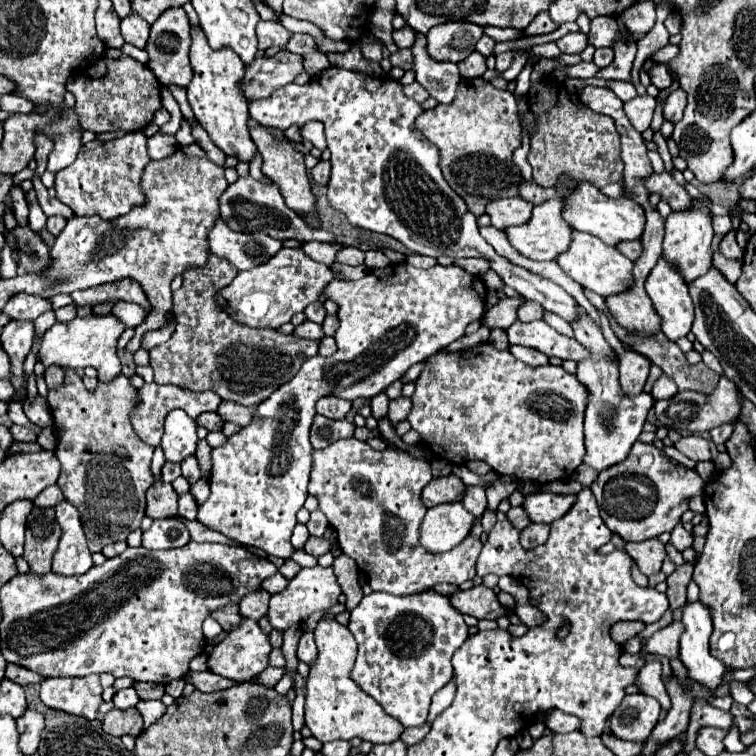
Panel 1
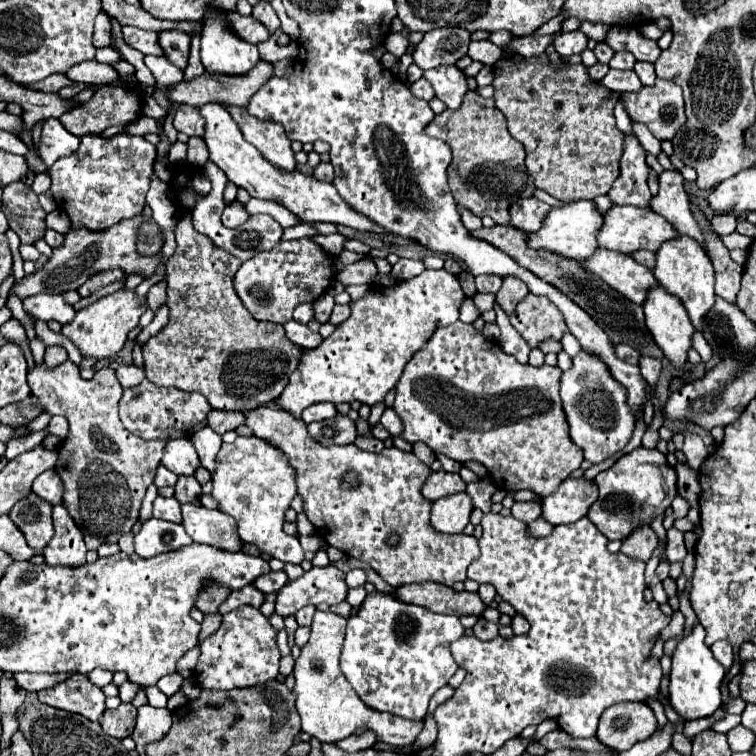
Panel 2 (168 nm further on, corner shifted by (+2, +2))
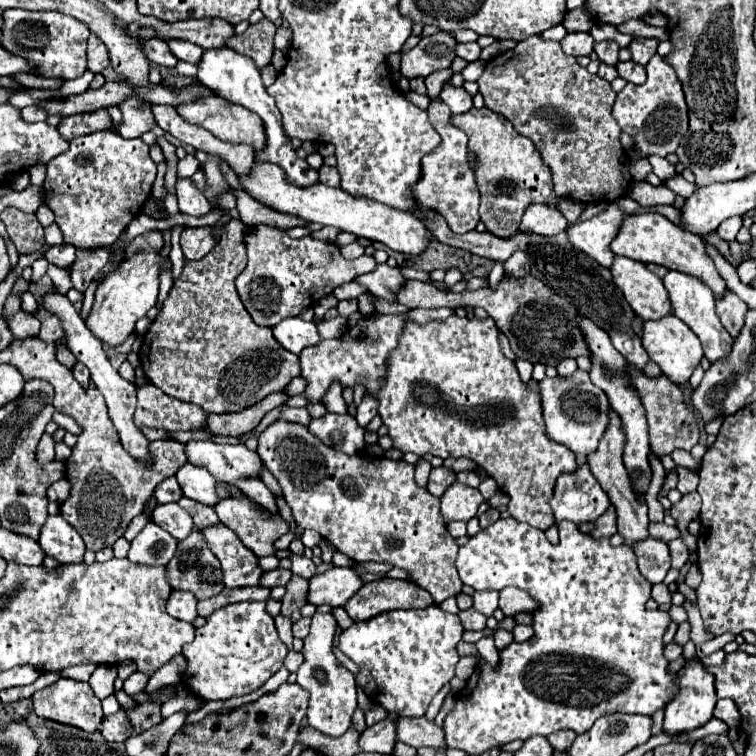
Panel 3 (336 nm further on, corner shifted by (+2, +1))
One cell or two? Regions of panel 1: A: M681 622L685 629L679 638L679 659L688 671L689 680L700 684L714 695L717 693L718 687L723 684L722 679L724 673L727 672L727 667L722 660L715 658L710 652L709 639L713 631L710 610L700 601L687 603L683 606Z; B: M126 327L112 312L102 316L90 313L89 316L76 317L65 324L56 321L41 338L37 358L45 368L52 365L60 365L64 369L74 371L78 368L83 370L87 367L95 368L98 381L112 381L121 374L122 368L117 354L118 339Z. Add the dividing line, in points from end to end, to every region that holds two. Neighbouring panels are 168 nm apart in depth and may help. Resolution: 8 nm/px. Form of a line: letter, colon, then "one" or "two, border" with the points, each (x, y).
A: one
B: one

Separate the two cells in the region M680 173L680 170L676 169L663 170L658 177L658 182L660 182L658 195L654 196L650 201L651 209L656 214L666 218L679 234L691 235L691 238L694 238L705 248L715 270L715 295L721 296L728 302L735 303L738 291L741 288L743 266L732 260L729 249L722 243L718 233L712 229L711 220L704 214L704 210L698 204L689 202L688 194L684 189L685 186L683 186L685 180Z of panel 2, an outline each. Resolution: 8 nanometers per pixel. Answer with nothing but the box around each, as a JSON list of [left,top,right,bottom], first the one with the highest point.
[[651,169,704,247],[689,202,743,303]]

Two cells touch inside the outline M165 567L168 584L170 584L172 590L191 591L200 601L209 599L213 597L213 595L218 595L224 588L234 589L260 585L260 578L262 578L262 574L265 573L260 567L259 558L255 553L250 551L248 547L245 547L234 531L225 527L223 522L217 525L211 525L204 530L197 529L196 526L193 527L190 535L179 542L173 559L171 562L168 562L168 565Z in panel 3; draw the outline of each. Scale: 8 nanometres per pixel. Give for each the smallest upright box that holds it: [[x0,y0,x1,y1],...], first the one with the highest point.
[[201,522,265,589],[166,527,224,600]]

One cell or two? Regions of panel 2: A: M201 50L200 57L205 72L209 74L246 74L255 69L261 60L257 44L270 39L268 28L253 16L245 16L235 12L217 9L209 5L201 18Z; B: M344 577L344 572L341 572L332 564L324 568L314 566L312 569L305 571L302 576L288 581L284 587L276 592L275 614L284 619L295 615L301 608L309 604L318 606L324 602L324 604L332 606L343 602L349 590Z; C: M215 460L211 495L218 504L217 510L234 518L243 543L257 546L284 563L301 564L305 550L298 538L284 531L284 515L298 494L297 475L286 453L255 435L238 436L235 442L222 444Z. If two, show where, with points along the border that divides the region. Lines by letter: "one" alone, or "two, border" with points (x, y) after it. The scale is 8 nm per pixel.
A: two, border (229, 13), (226, 16), (228, 24), (242, 38), (255, 45)
B: one
C: one

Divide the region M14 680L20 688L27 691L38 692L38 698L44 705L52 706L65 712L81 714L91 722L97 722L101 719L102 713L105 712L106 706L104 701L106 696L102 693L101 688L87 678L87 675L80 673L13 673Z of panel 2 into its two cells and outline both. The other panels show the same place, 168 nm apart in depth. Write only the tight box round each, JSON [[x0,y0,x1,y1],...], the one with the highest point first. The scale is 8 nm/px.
[[13,673,71,691],[38,673,106,722]]

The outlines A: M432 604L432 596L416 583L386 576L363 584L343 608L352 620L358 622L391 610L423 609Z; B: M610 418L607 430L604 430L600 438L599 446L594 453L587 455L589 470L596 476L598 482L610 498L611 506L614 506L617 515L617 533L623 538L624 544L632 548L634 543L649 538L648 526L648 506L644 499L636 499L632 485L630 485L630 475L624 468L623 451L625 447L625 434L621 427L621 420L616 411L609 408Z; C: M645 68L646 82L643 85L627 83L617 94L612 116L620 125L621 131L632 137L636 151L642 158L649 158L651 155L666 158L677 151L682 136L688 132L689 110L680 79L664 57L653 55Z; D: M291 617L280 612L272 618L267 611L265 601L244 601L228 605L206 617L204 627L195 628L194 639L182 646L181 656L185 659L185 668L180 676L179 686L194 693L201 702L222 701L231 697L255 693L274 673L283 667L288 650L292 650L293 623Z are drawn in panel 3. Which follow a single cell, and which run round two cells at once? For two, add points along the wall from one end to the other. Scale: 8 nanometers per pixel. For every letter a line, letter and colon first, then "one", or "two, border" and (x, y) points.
A: one
B: one
C: one
D: two, border (273, 618), (276, 632), (288, 649)

